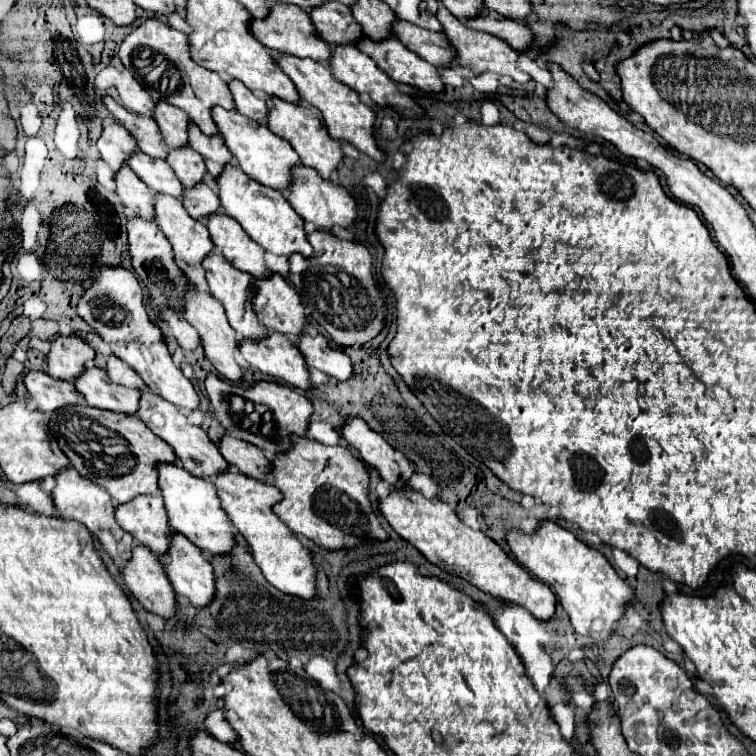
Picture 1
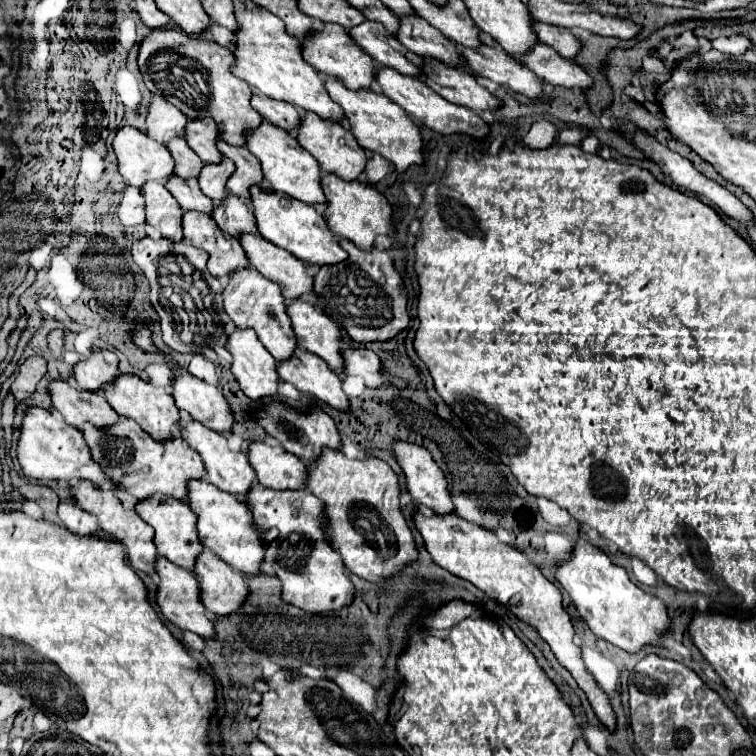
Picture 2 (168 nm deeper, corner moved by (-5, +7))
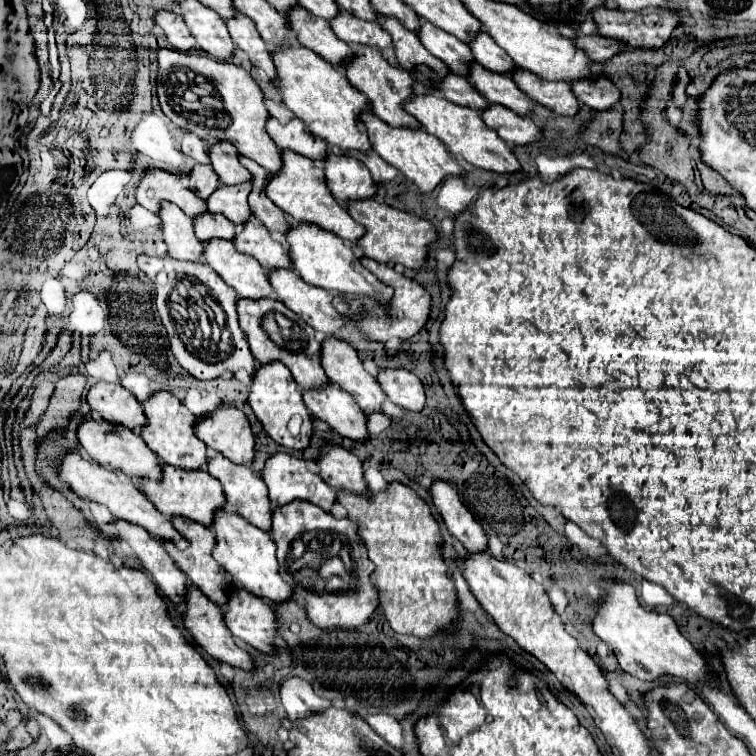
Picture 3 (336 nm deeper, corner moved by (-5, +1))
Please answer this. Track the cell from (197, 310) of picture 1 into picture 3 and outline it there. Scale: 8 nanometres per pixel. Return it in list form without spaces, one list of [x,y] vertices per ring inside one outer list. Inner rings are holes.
[[[279,362],[261,366],[253,378],[253,384],[251,384],[249,404],[251,404],[257,420],[263,424],[265,432],[277,444],[281,444],[283,448],[289,448],[289,450],[305,450],[309,446],[309,440],[313,434],[313,416],[303,402],[303,390],[291,378],[291,372],[287,370],[287,366],[283,366]],[[293,418],[301,418],[303,424],[299,430],[291,428]]]

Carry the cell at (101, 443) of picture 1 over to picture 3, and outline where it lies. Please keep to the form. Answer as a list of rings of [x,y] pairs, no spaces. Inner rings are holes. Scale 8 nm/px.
[[[165,464],[163,468],[163,480],[161,482],[153,482],[153,480],[141,480],[139,482],[141,488],[145,490],[145,494],[149,496],[149,500],[157,506],[157,510],[165,516],[181,516],[187,520],[193,520],[197,524],[203,524],[207,528],[213,526],[213,518],[215,512],[225,508],[225,498],[223,498],[223,488],[219,486],[219,480],[213,478],[211,474],[203,472],[203,470],[195,470],[195,472],[187,472],[175,466]]]

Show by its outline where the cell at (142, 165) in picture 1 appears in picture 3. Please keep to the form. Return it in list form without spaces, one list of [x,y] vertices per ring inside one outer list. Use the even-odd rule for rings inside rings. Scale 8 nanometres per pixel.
[[[201,214],[199,218],[195,218],[195,236],[201,242],[209,242],[209,240],[235,240],[235,224],[231,220],[227,220],[223,214]]]

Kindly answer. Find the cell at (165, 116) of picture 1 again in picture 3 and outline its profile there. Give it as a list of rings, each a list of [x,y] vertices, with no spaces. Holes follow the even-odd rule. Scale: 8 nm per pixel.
[[[219,142],[219,144],[211,146],[209,158],[211,158],[211,166],[213,166],[215,174],[219,176],[221,184],[233,186],[233,184],[251,180],[251,172],[241,166],[239,152],[235,150],[233,144]]]

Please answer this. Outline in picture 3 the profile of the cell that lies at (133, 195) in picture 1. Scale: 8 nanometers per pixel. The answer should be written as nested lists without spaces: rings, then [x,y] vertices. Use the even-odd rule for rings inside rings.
[[[169,202],[163,204],[159,216],[163,222],[163,238],[169,248],[169,256],[175,260],[201,262],[203,242],[199,242],[193,234],[193,220]]]

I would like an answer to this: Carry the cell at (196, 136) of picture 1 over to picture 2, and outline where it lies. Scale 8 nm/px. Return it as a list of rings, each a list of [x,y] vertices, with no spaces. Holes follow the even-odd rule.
[[[217,140],[217,146],[219,146],[219,152],[223,152],[223,156],[235,162],[235,172],[227,180],[227,186],[235,196],[243,196],[243,200],[247,200],[249,186],[263,182],[259,160],[245,146],[229,146],[223,140]]]

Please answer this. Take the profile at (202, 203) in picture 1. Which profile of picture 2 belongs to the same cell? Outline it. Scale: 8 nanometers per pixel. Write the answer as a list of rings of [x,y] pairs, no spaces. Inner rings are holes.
[[[227,194],[223,198],[223,202],[219,202],[215,206],[215,212],[211,212],[211,218],[217,222],[217,226],[231,234],[231,236],[239,236],[241,232],[255,232],[255,218],[249,210],[249,204],[245,200],[241,200],[235,194]]]

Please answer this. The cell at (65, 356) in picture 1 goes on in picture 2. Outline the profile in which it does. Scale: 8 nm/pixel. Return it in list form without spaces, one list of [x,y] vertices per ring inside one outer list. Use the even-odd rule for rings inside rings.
[[[97,348],[85,360],[73,366],[73,378],[77,380],[79,388],[99,392],[105,382],[113,380],[119,374],[117,370],[117,356],[109,350]]]

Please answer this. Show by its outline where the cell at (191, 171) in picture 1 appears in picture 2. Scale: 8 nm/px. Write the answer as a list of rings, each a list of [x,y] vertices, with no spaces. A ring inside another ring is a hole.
[[[223,158],[219,164],[203,164],[197,180],[199,188],[203,190],[205,196],[209,196],[213,202],[219,202],[225,198],[225,182],[235,170],[235,164],[227,158]]]

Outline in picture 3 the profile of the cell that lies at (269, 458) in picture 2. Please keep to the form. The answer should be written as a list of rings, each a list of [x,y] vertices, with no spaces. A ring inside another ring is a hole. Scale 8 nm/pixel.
[[[287,452],[275,454],[267,460],[265,470],[263,470],[263,480],[269,488],[269,498],[279,500],[279,504],[287,504],[287,502],[293,502],[293,500],[305,500],[305,502],[311,502],[311,504],[331,512],[331,506],[337,502],[335,490],[331,490],[317,474],[313,474],[307,468],[307,462],[303,458],[297,458],[297,456],[287,454]]]

